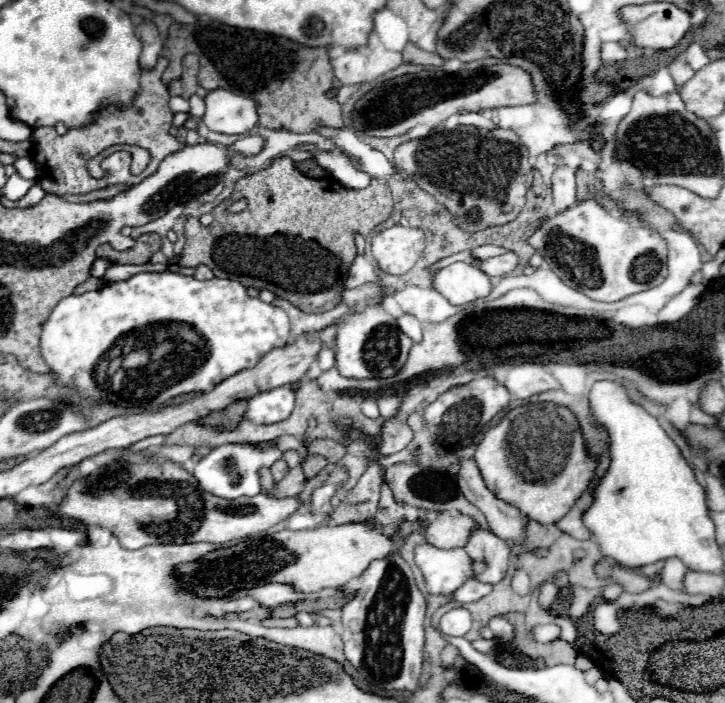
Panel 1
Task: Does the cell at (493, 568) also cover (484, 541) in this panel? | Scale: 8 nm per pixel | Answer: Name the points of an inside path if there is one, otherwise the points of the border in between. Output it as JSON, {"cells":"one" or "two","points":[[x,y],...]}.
{"cells":"one","points":[[489,554]]}

